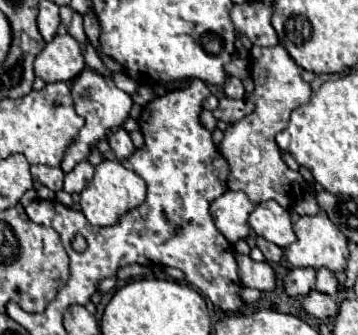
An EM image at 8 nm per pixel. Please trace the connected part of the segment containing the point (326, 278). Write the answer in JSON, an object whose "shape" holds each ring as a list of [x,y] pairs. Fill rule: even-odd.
{"shape":[[[328,268],[316,270],[316,290],[318,292],[324,292],[324,294],[334,296],[338,292],[338,288],[340,288],[340,282],[334,276],[334,272],[330,272]]]}

